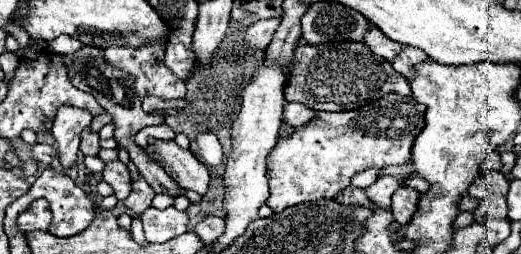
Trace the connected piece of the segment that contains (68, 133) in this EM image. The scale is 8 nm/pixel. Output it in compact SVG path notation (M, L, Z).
M61 106L57 110L51 134L57 140L57 152L63 168L71 168L71 164L77 160L77 150L79 150L79 134L83 128L87 128L91 122L91 114L73 108L73 106Z

